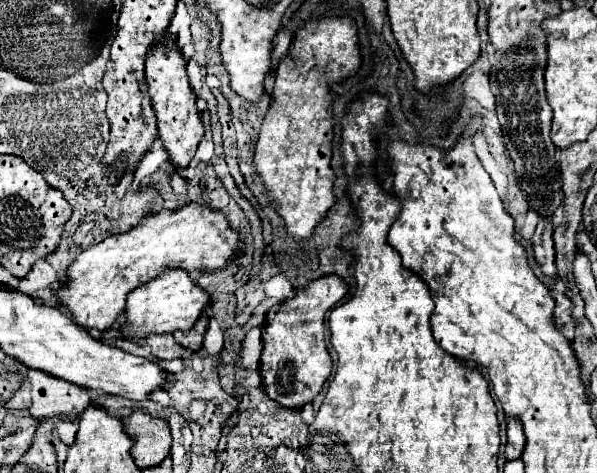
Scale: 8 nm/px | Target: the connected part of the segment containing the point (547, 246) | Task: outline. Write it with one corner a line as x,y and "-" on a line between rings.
540,217
532,245
534,245
536,263
540,265
542,273
546,277
554,279
556,277
556,265
554,265
554,241
552,241
552,221
550,219

